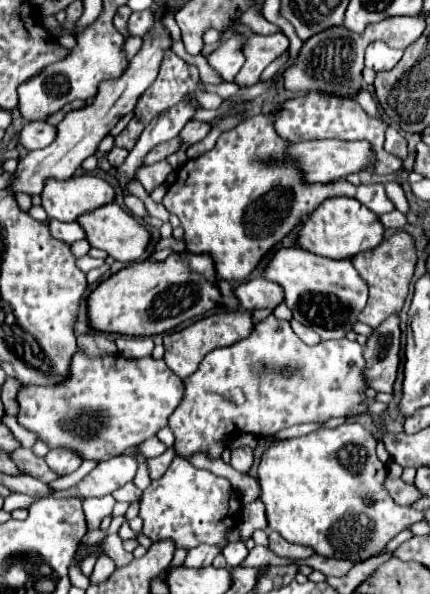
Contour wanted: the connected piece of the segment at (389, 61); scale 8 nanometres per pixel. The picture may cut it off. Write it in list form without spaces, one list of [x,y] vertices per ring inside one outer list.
[[[371,42],[365,52],[365,66],[375,72],[391,70],[401,60],[401,56],[403,50],[389,48],[385,42]]]

